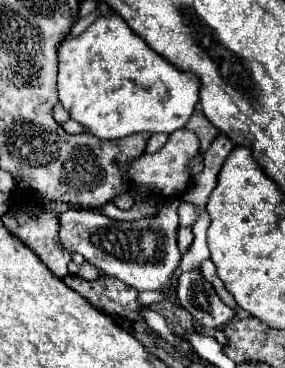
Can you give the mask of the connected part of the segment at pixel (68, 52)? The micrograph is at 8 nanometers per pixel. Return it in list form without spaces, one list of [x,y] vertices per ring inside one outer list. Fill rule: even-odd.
[[[97,17],[95,23],[79,37],[65,39],[59,49],[57,93],[59,103],[69,111],[71,119],[81,123],[87,133],[111,141],[133,133],[173,133],[183,129],[199,101],[199,81],[191,73],[175,69],[167,59],[149,49],[135,31],[119,17]]]

